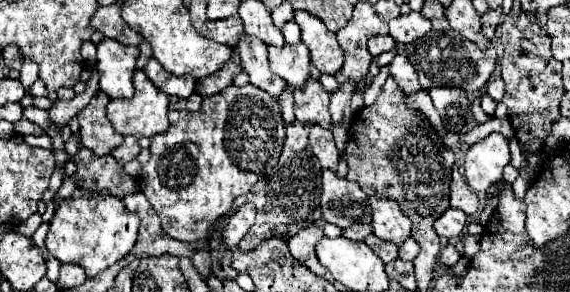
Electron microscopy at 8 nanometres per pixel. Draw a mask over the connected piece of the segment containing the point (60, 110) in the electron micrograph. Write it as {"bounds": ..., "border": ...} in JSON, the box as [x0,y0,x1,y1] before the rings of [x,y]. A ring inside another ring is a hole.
{"bounds":[47,64,99,128],"border":[[[95,64],[92,66],[92,69],[89,86],[87,86],[85,92],[77,94],[77,96],[75,96],[73,100],[69,100],[69,102],[55,100],[53,106],[47,110],[47,112],[49,112],[49,120],[51,120],[53,126],[57,126],[57,128],[67,126],[69,120],[71,120],[79,110],[83,110],[83,108],[89,104],[89,100],[95,96],[95,92],[99,90],[99,74]]]}

